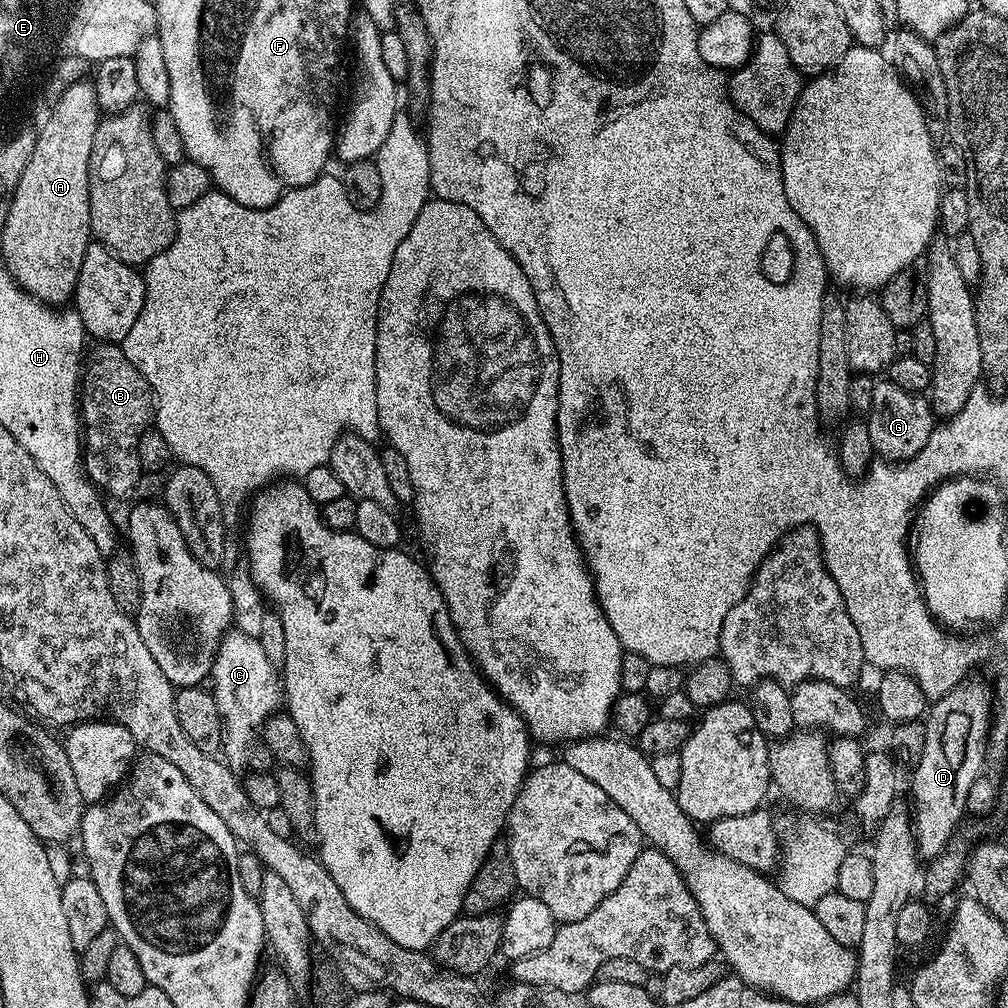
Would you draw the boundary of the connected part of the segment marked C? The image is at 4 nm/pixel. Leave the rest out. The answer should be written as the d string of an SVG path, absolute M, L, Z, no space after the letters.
M235 630L225 632L212 659L210 691L218 706L222 729L222 756L229 768L239 770L248 760L252 739L282 704L282 676L266 658L260 637Z

